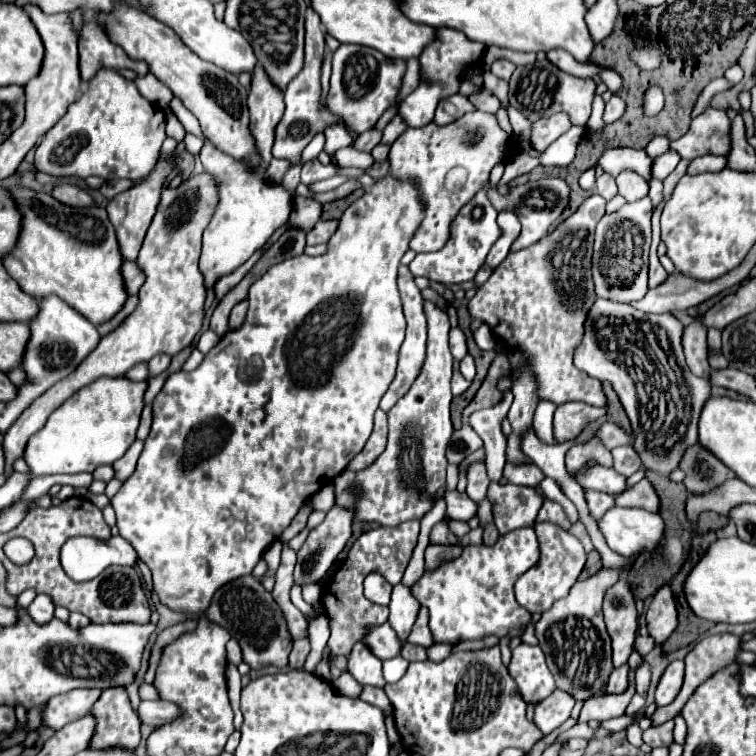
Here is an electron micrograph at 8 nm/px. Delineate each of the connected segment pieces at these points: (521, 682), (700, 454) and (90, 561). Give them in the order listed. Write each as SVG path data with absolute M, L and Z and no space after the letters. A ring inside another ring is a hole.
M520 644L516 650L512 650L510 676L514 678L522 700L532 706L540 704L558 688L540 646Z
M700 442L686 448L678 468L686 474L684 486L690 494L708 494L724 482L738 478L734 470L720 462L708 448L700 446Z
M76 536L66 540L60 552L62 568L74 582L94 580L112 564L136 566L136 558L138 554L132 544L120 536L112 536L108 540Z

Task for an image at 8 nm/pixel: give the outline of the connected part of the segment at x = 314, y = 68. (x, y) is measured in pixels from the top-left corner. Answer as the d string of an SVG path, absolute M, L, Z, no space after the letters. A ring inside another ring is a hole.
M308 6L308 10L306 10L306 60L304 60L304 68L286 86L286 92L284 92L286 112L276 126L276 136L274 136L276 140L272 146L274 158L282 158L282 160L290 162L290 168L282 178L282 186L290 196L296 196L296 188L300 184L302 150L308 146L308 142L314 138L316 132L322 132L328 124L340 120L334 114L328 114L328 110L320 112L320 66L322 66L324 52L326 52L326 44L324 44L324 30L320 26L320 16L312 10L312 6Z

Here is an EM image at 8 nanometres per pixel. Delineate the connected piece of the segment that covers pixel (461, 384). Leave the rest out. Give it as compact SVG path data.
M454 372L451 379L451 391L453 396L460 396L466 388L470 386L470 382L466 378L462 378L460 372Z

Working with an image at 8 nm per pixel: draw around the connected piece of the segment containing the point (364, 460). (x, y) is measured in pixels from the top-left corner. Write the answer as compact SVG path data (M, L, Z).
M376 410L374 415L374 427L366 446L362 448L360 454L356 454L350 464L348 470L364 470L366 466L370 466L386 448L386 432L388 432L388 424L386 424L386 412L384 410Z

